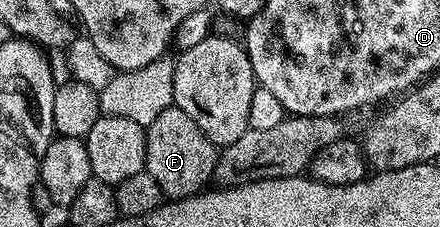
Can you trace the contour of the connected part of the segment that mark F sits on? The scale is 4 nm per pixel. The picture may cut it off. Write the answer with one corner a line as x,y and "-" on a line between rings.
175,104
167,106
158,116
158,120
147,126
144,135
144,169
150,176
154,176
154,180
158,180
158,188
164,193
165,199
191,198
213,181
218,147

